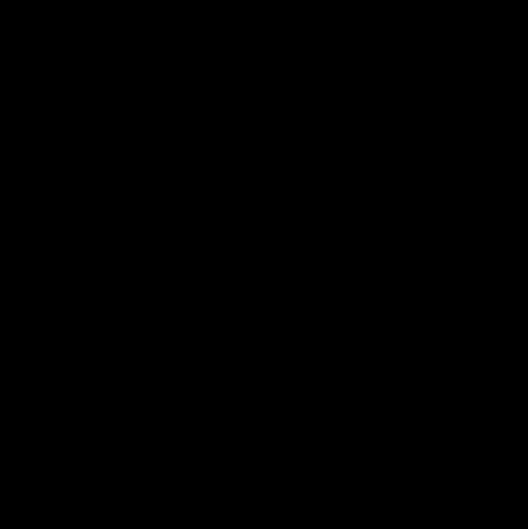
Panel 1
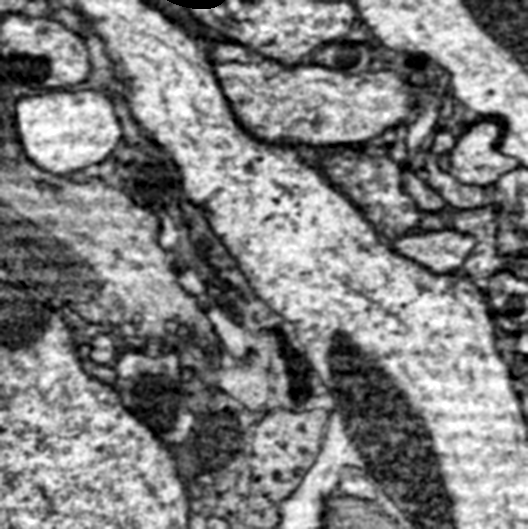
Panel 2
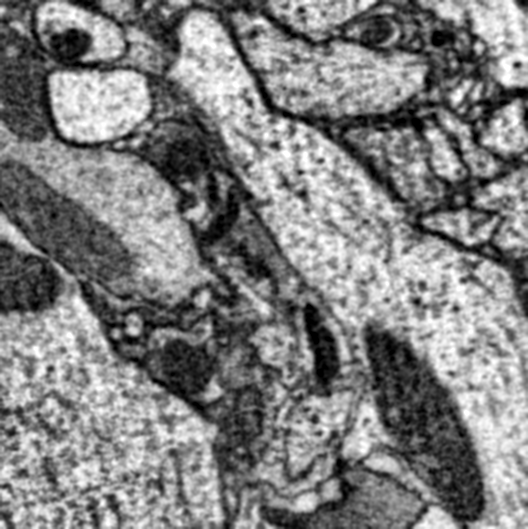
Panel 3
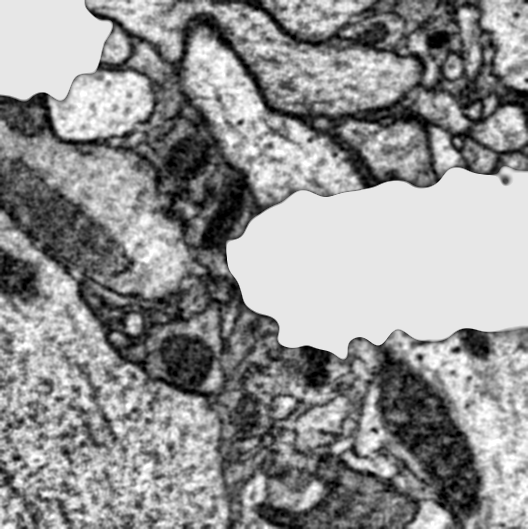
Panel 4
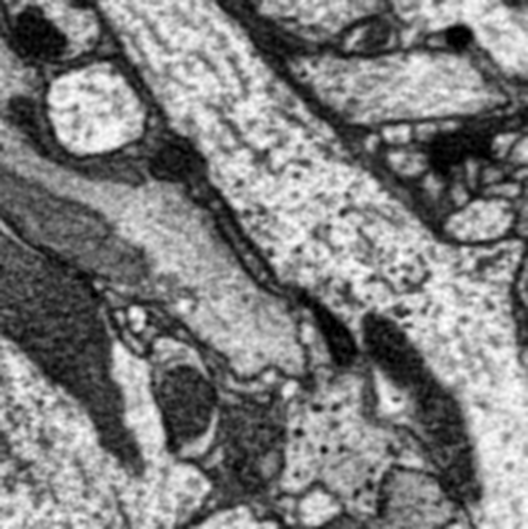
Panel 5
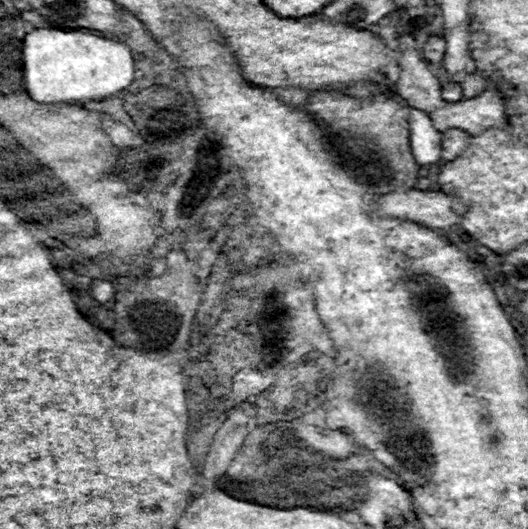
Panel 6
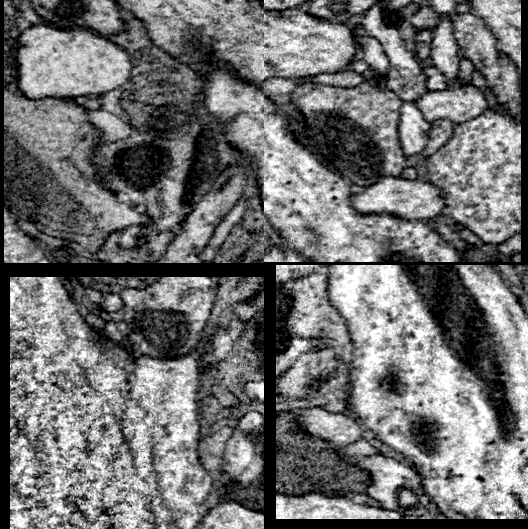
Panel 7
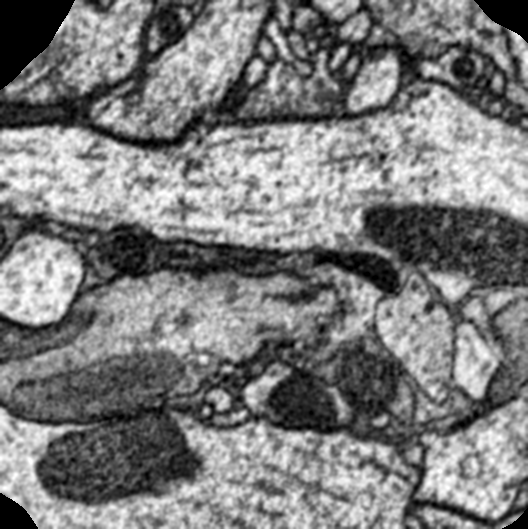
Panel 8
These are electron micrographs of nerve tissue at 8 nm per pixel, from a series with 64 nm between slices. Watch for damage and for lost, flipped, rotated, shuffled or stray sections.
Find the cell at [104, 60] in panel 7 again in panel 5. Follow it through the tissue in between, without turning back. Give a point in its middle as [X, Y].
[95, 110]

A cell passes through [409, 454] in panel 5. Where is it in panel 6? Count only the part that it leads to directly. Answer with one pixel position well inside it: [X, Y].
[334, 444]

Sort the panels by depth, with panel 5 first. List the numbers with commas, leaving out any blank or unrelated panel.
5, 8, 2, 3, 4, 6, 7

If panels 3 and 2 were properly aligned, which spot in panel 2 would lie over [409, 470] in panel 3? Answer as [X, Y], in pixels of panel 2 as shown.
[378, 495]

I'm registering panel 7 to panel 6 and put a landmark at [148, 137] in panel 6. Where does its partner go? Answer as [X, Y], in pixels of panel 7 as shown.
[146, 135]

